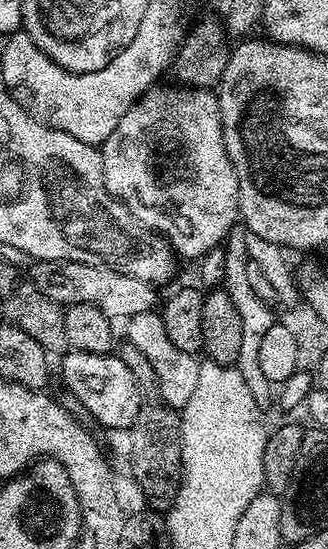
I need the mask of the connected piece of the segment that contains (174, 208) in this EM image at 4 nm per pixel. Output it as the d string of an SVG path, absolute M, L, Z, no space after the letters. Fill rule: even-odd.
M171 85L165 86L164 89L159 89L160 87L148 89L137 103L133 103L133 107L129 107L129 111L125 111L125 115L121 115L121 123L117 123L113 135L109 135L109 139L105 139L105 143L101 147L103 174L111 196L118 197L130 209L132 216L144 229L162 235L180 258L198 259L205 256L210 249L220 248L226 242L228 233L236 228L237 222L240 220L237 171L233 171L233 163L225 151L225 139L221 135L221 111L219 110L218 96L211 89L193 89Z

